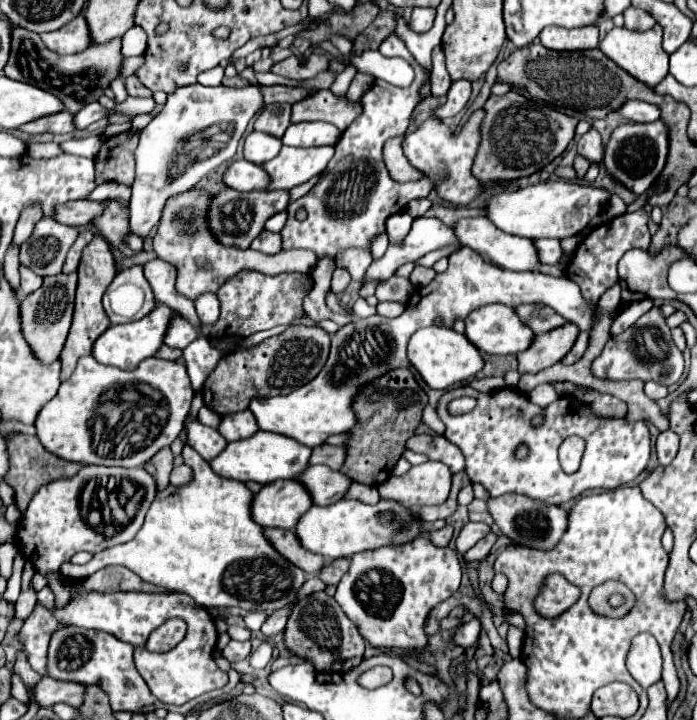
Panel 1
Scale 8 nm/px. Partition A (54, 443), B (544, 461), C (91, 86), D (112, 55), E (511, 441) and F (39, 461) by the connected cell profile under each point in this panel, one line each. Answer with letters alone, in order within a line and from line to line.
A
B E
C D
F

